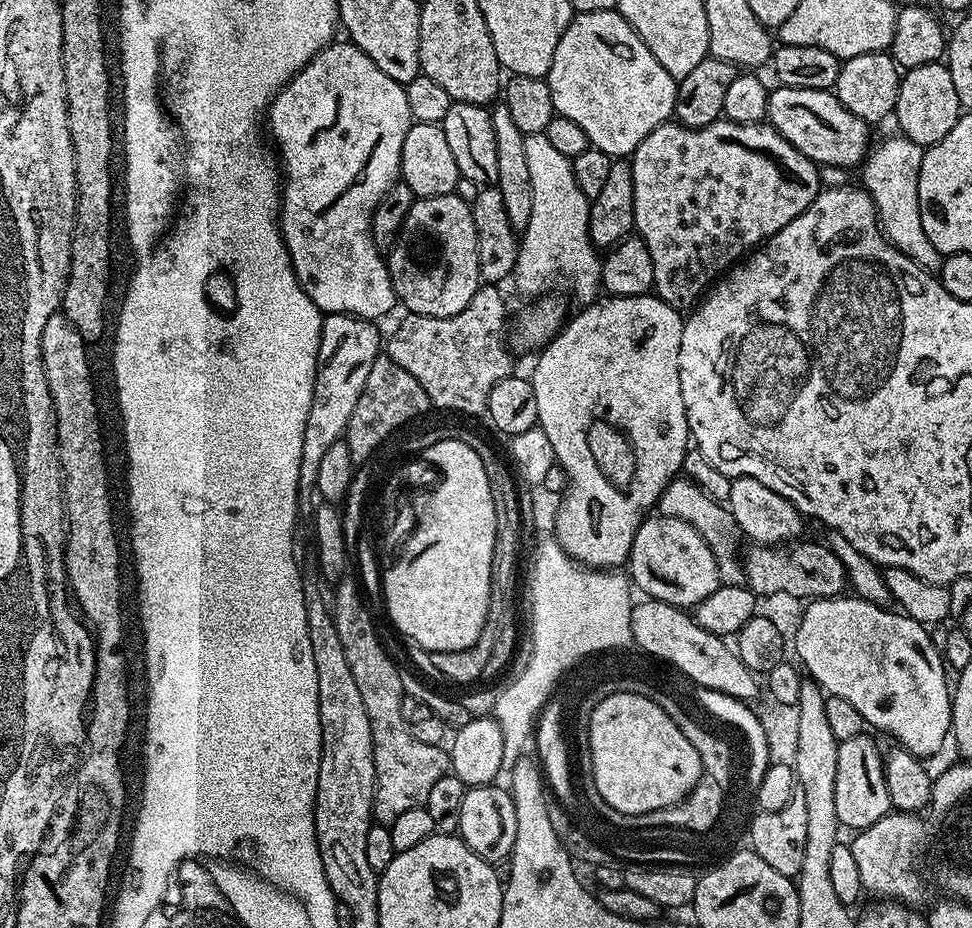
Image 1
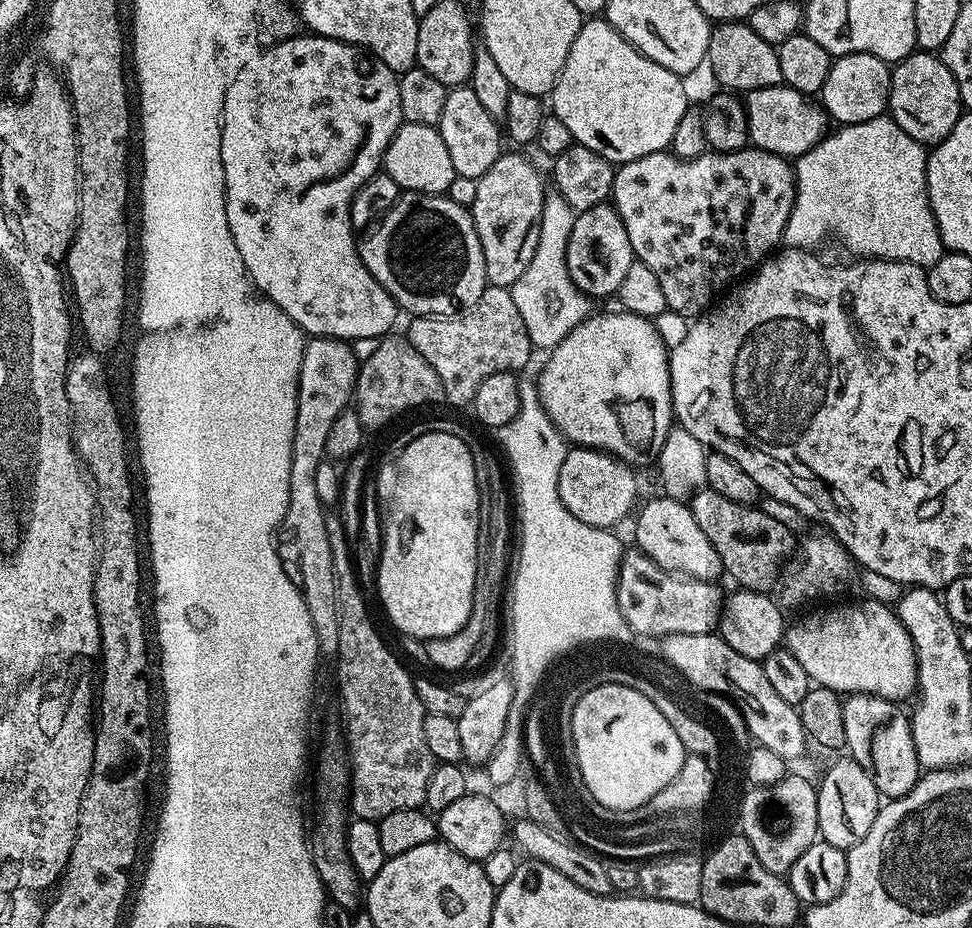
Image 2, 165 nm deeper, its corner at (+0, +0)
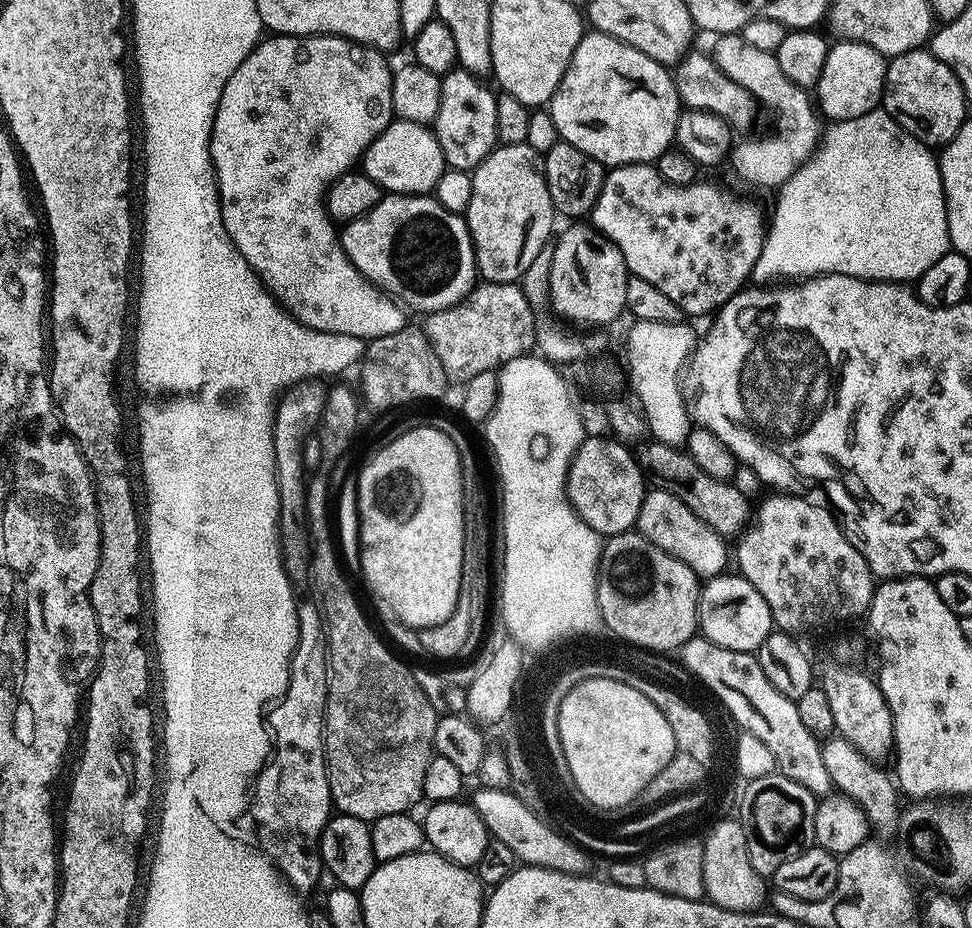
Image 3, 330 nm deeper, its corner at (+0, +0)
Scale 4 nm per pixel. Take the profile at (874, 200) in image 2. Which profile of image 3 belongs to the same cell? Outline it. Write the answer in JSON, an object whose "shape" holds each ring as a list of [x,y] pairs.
{"shape":[[[883,107],[862,114],[862,118],[835,121],[831,127],[829,132],[827,129],[816,151],[808,157],[806,163],[785,184],[780,185],[778,189],[780,197],[776,200],[776,209],[772,212],[772,220],[770,216],[764,245],[758,254],[758,262],[754,262],[752,267],[751,283],[756,286],[764,286],[769,283],[767,280],[774,280],[770,282],[779,281],[776,280],[779,276],[811,278],[830,272],[843,276],[853,276],[859,280],[877,282],[915,282],[919,280],[922,274],[926,274],[926,270],[930,270],[930,266],[934,266],[934,262],[938,262],[938,258],[942,258],[950,250],[944,187],[940,177],[940,161],[937,153],[929,145],[924,144],[918,138],[914,138],[914,134],[902,130],[902,126],[898,126],[898,122],[894,122],[894,118],[890,118],[890,114],[884,111]]]}

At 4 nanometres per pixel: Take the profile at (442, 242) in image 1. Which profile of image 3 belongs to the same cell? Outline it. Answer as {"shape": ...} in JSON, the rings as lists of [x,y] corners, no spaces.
{"shape":[[[432,194],[381,195],[374,210],[348,221],[339,229],[338,239],[352,265],[366,279],[409,309],[417,308],[421,314],[452,308],[472,291],[478,280],[476,251],[472,249],[467,219],[459,212],[443,208]]]}

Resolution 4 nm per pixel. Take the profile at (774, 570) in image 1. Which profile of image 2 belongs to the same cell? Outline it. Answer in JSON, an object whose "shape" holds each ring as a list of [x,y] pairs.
{"shape":[[[707,486],[692,497],[690,507],[694,522],[710,538],[710,546],[718,550],[724,572],[732,575],[741,589],[762,593],[772,590],[768,588],[775,586],[776,575],[792,552],[792,532],[765,514],[760,506],[730,502],[730,498],[722,498],[722,494]]]}

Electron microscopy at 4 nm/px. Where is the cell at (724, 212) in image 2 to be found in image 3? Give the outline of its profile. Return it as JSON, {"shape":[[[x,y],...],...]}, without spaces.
{"shape":[[[622,164],[619,168],[611,169],[605,175],[600,196],[591,210],[590,224],[601,236],[618,246],[631,275],[642,278],[642,282],[650,282],[650,286],[658,286],[658,290],[662,290],[662,294],[666,294],[666,298],[670,298],[670,302],[674,302],[689,317],[704,316],[707,312],[709,314],[715,313],[733,294],[741,291],[749,283],[752,267],[754,262],[758,262],[758,254],[762,250],[766,235],[765,217],[763,220],[759,212],[750,205],[734,202],[724,197],[716,189],[707,188],[703,182],[690,184],[687,188],[676,188],[672,184],[667,184],[660,176],[659,170],[652,164]]]}

